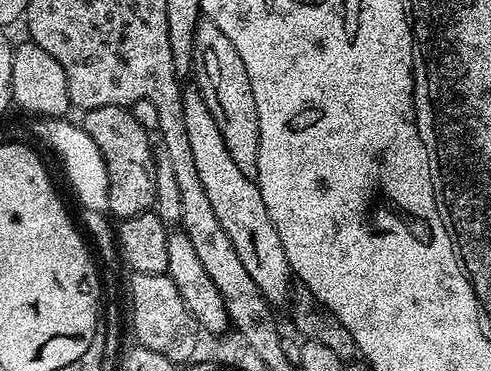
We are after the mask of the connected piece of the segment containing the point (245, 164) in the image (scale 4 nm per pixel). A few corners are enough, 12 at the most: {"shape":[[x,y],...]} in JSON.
{"shape":[[211,20],[192,72],[243,175],[259,171],[259,111],[247,67]]}

